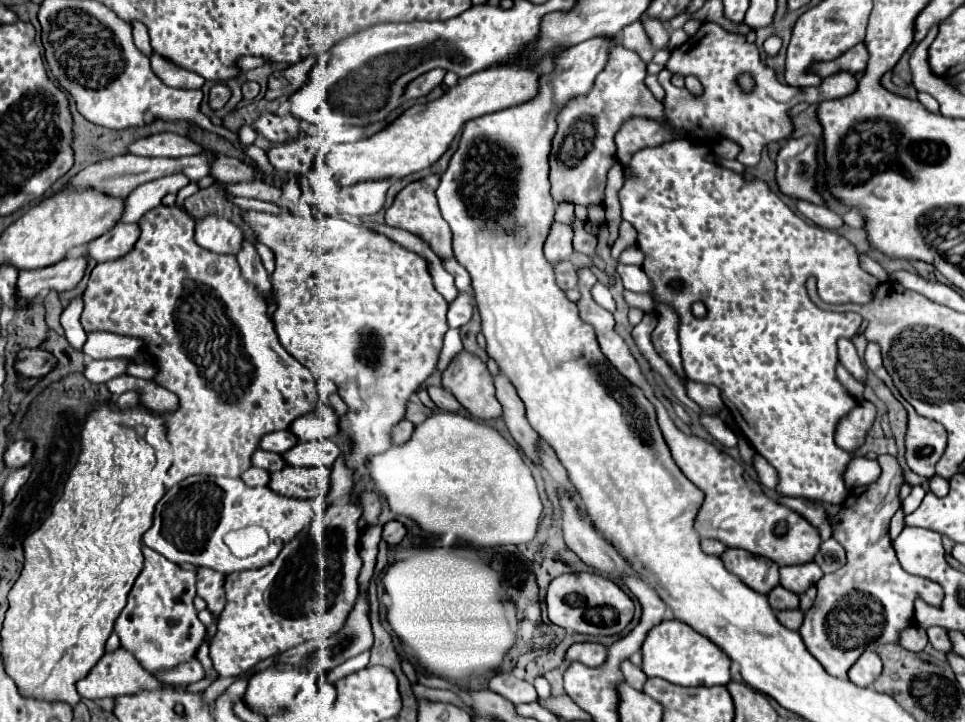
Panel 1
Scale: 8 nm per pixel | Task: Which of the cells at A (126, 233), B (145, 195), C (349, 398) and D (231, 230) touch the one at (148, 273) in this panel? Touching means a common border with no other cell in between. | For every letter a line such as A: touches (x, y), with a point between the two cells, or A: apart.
A: touches (129, 251)
B: touches (147, 210)
C: touches (282, 344)
D: touches (205, 248)

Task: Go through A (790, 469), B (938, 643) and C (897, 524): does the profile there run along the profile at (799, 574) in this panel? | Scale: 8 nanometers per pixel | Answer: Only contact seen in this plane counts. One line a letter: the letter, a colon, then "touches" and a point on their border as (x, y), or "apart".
A: apart
B: apart
C: apart

